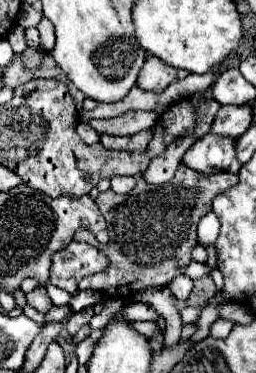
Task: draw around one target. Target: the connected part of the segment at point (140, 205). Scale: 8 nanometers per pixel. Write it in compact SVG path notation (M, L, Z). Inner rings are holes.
M180 163L176 177L160 187L146 183L142 177L136 177L136 187L126 195L118 195L112 189L100 193L96 197L96 205L108 223L110 241L101 244L92 238L89 244L108 255L110 267L106 273L84 277L80 281L80 289L92 289L106 297L128 299L132 293L142 291L142 287L168 285L176 275L182 275L190 263L190 251L198 245L196 225L212 209L212 199L236 183L236 175L196 173L194 169Z

